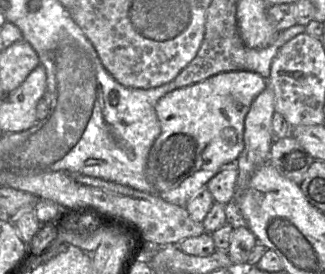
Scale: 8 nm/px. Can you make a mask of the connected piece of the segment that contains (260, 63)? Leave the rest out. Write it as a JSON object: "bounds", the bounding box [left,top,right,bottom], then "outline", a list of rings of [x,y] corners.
{"bounds":[243,25,305,80],"outline":[[[295,25],[289,29],[279,33],[275,42],[263,49],[247,49],[246,60],[243,70],[248,70],[260,74],[264,79],[268,80],[272,61],[278,50],[289,40],[295,36],[304,33],[305,26]]]}

